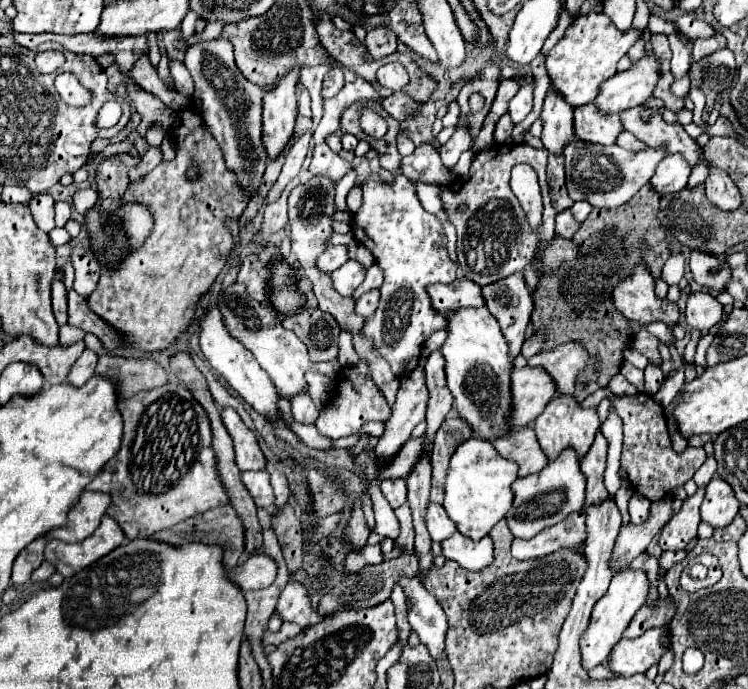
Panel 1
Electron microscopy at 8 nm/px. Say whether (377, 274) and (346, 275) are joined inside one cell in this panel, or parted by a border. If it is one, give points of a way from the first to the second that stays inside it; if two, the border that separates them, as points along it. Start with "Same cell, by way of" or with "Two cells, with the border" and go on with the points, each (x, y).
Two cells, with the border (352, 297), (354, 291), (365, 280), (366, 269)

